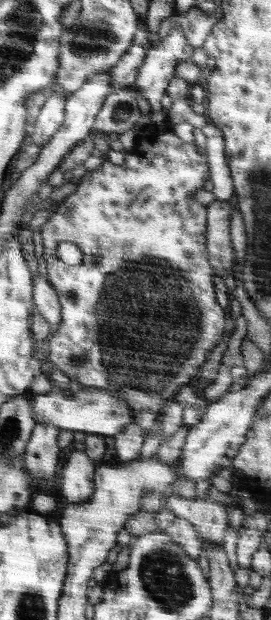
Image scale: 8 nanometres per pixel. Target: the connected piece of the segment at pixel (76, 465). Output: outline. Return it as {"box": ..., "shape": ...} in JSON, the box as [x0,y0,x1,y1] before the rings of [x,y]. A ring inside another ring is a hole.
{"box":[63,450,97,503],"shape":[[[70,450],[63,476],[63,494],[70,503],[88,502],[94,494],[94,475],[97,464],[84,451]]]}

